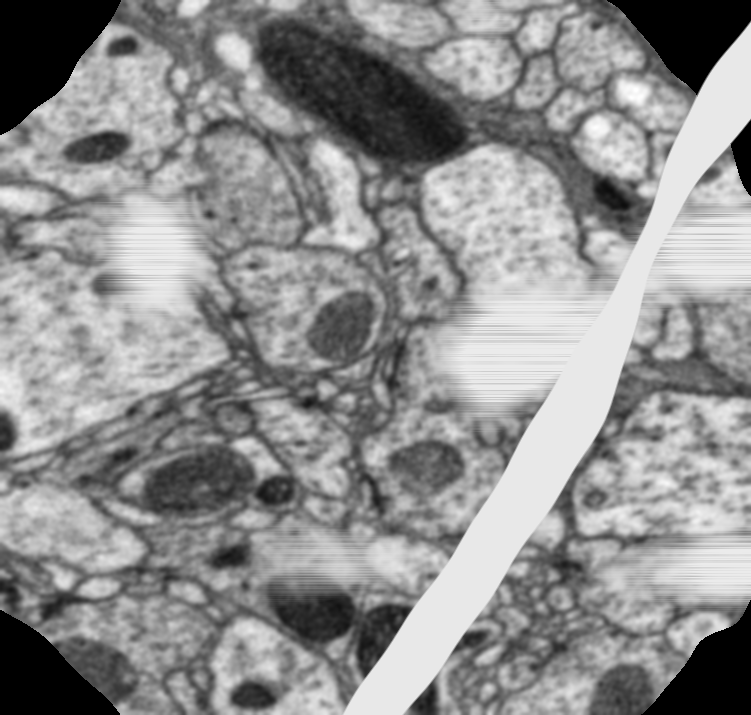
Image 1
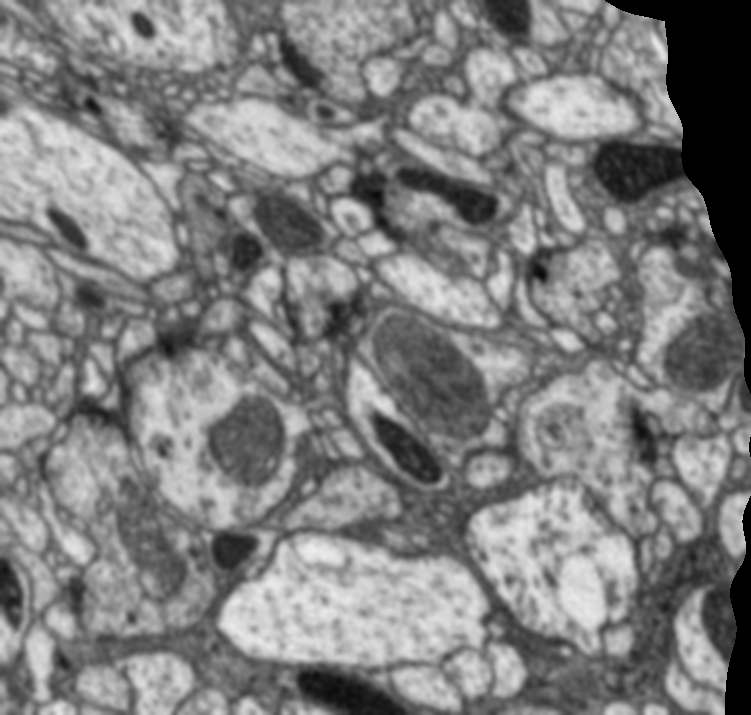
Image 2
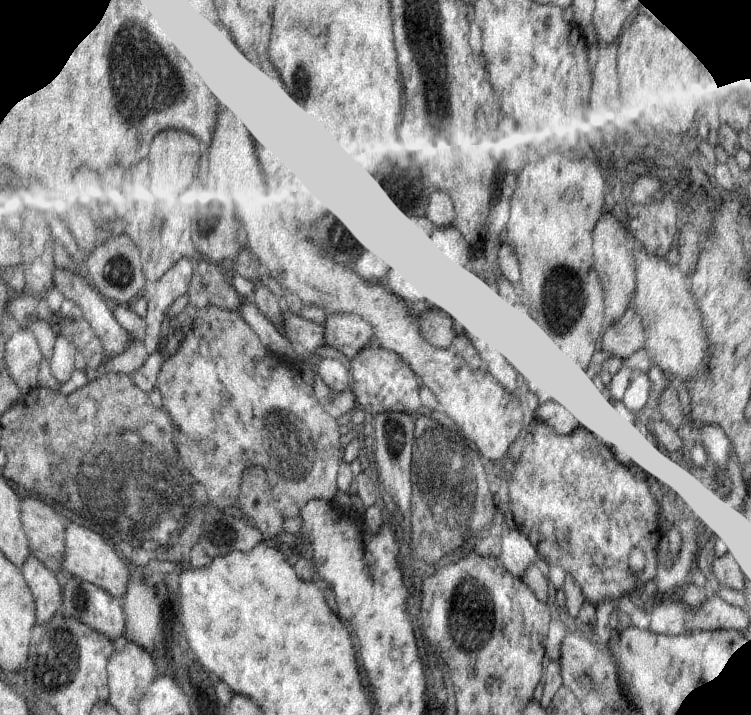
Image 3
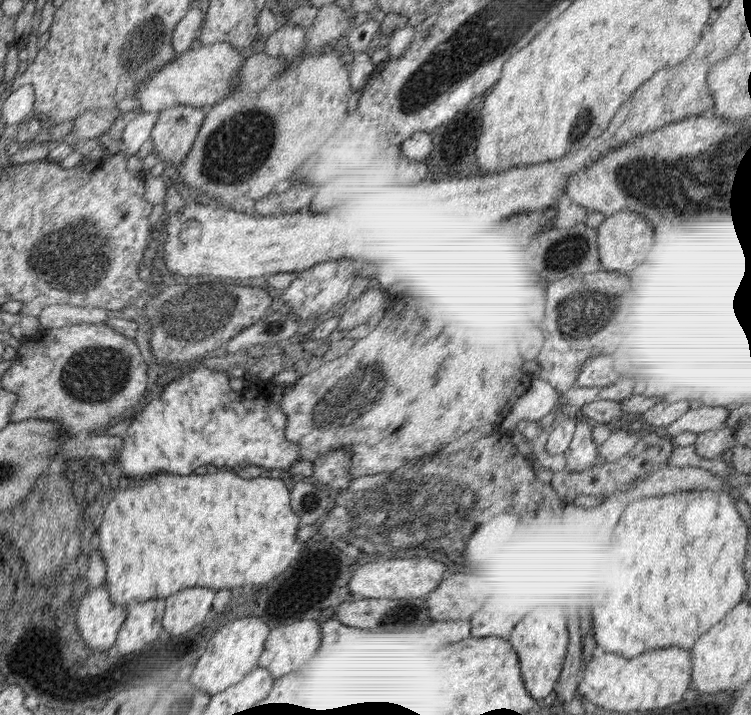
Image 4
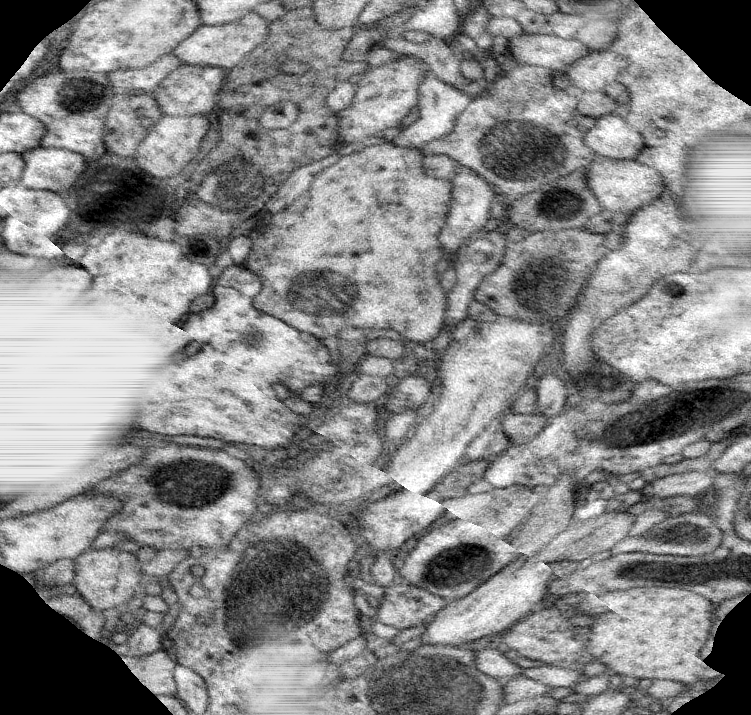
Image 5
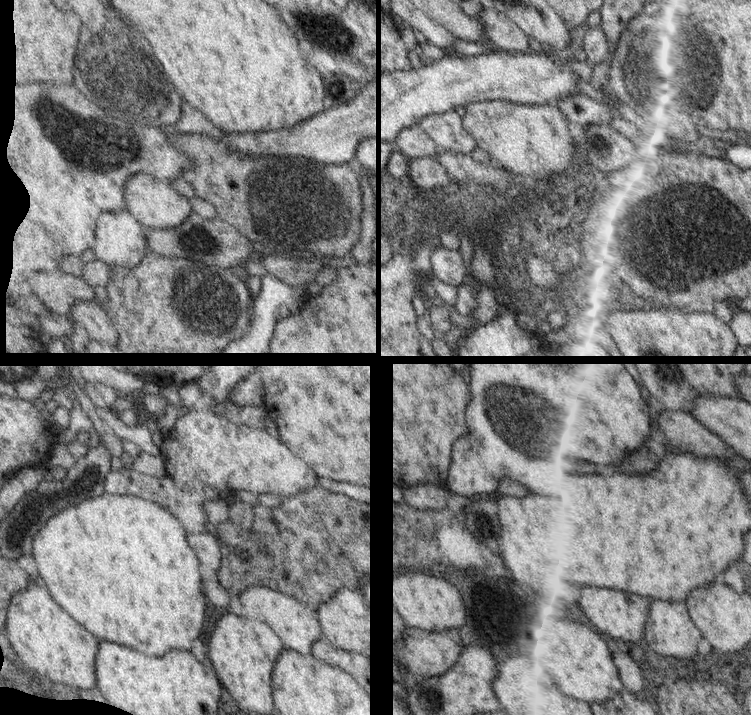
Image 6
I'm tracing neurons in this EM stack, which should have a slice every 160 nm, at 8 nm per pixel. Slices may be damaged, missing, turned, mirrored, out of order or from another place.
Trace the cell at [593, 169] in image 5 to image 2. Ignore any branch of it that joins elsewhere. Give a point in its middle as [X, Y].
[29, 273]

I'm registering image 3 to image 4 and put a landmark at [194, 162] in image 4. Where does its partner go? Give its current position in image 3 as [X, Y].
[577, 346]

